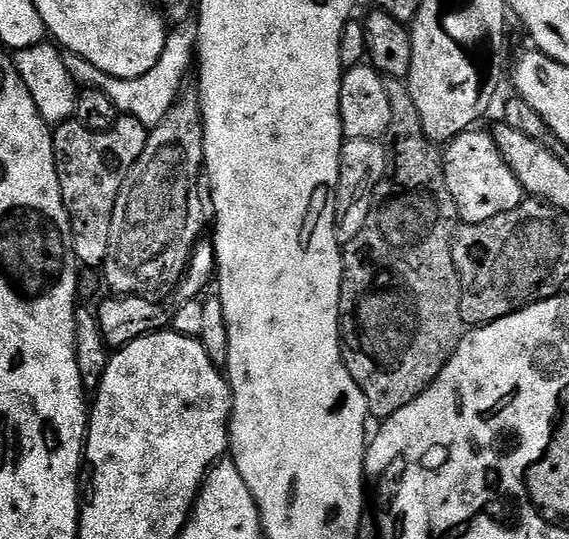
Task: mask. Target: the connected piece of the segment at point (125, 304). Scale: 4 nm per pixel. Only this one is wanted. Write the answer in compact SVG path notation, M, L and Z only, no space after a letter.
M201 239L192 248L192 258L188 261L188 270L184 273L180 284L171 290L172 298L165 305L159 305L156 302L159 300L148 295L108 295L108 298L94 309L98 325L101 328L102 339L105 340L108 349L115 351L134 343L134 339L142 339L151 333L167 330L171 326L176 309L182 307L182 303L197 300L201 296L200 292L211 281L213 284L217 273L215 244L211 240Z

